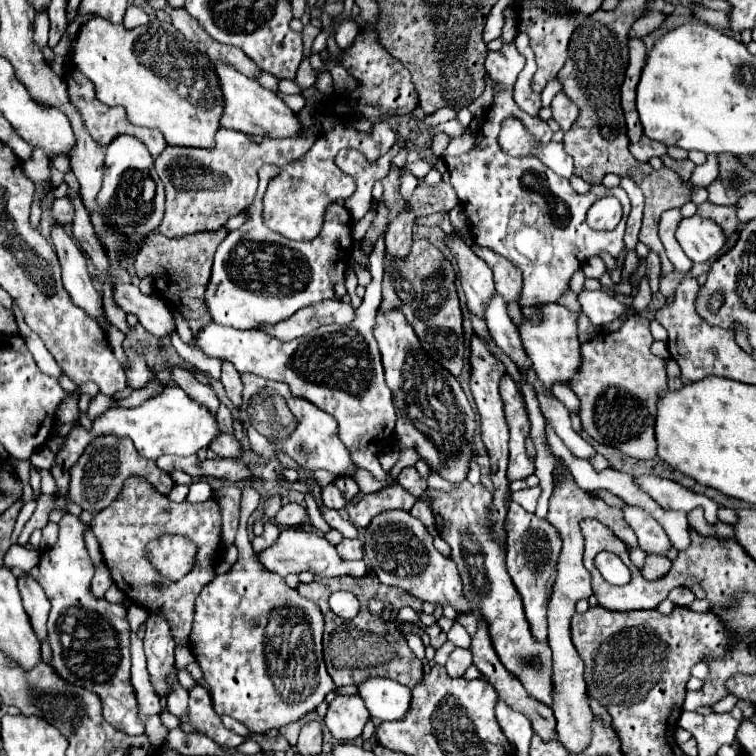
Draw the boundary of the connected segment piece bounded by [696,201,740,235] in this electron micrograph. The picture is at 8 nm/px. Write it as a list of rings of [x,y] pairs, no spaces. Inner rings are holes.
[[[710,201],[698,205],[698,211],[696,211],[700,217],[708,217],[712,221],[716,221],[724,231],[726,235],[732,235],[736,229],[738,229],[738,217],[736,217],[736,207],[730,205],[730,207],[724,207],[724,205],[714,205]]]

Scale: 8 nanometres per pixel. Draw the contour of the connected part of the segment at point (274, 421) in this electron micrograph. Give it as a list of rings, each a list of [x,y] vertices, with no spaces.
[[[242,375],[244,383],[244,403],[240,407],[240,419],[244,421],[250,449],[264,457],[274,457],[276,451],[288,453],[302,469],[326,469],[336,477],[354,479],[356,465],[352,463],[350,451],[342,445],[338,437],[338,423],[332,415],[322,409],[290,395],[284,383],[268,381],[258,375]]]

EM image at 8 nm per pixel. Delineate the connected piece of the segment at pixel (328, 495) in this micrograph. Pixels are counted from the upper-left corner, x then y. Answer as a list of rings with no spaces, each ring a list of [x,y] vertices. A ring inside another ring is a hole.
[[[330,483],[328,487],[322,487],[322,501],[328,509],[344,509],[344,505],[346,505],[344,495],[338,491],[338,487],[334,483]]]

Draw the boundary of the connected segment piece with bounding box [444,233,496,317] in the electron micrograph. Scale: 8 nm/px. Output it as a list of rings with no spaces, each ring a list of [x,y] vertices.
[[[448,233],[444,241],[456,259],[462,289],[466,293],[466,305],[472,313],[480,317],[486,299],[490,299],[490,295],[496,293],[492,283],[492,271],[458,235]]]

